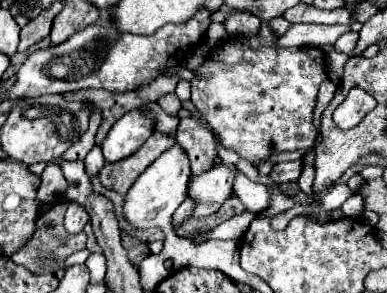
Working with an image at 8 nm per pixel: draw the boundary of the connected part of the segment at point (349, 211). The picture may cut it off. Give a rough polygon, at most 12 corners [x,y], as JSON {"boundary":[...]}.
{"boundary":[[352,194],[342,205],[345,217],[363,214],[364,200]]}

